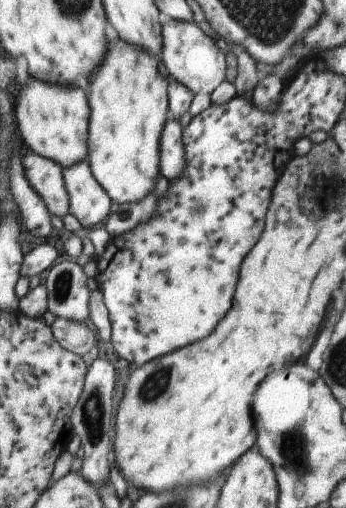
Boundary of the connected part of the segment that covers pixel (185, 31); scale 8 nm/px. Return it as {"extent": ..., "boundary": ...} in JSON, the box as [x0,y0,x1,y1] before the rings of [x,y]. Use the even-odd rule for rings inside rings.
{"extent":[162,18,227,116],"boundary":[[[164,18],[162,24],[164,47],[162,60],[172,78],[184,83],[193,93],[194,102],[190,107],[190,115],[198,116],[211,103],[211,93],[225,81],[227,77],[227,63],[225,52],[221,51],[213,39],[207,37],[201,27],[195,22],[186,22]]]}

